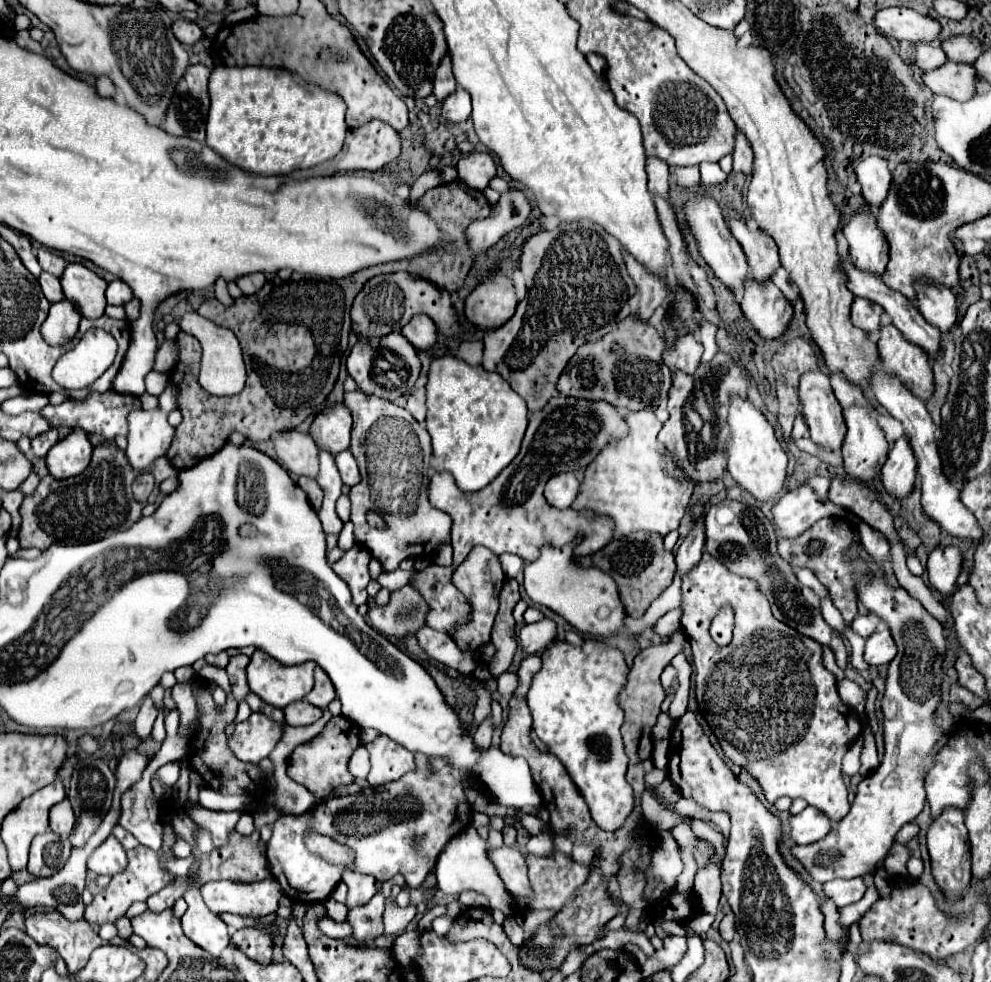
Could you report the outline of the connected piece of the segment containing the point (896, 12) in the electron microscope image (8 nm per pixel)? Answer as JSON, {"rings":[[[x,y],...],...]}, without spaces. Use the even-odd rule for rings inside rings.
{"rings":[[[883,8],[873,20],[887,38],[907,42],[933,42],[941,30],[939,22],[911,8]]]}

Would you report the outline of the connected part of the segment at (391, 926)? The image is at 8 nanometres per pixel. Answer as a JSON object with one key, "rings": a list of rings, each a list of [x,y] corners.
{"rings":[[[388,898],[383,914],[383,924],[385,924],[385,932],[383,934],[389,936],[389,934],[405,932],[407,926],[411,924],[411,920],[415,918],[415,914],[417,914],[417,908],[413,904],[409,904],[407,908],[399,908],[395,902]]]}

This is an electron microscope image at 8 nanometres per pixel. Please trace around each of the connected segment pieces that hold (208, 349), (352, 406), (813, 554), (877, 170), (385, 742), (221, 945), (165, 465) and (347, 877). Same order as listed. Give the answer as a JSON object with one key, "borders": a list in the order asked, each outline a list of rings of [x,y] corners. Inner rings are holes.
{"borders":[[[[187,312],[181,318],[181,330],[185,330],[187,334],[193,334],[203,348],[203,356],[201,356],[201,388],[207,390],[209,394],[215,396],[235,396],[245,388],[245,362],[243,362],[243,354],[241,354],[241,346],[237,344],[237,338],[231,330],[221,328],[217,324],[213,324],[211,320],[199,316],[197,312]]],[[[361,390],[345,394],[345,406],[353,414],[353,430],[351,430],[351,452],[361,470],[361,482],[349,490],[351,500],[351,522],[355,524],[355,540],[365,546],[383,566],[385,570],[395,570],[405,558],[431,556],[439,544],[449,542],[453,520],[449,514],[437,510],[429,502],[429,480],[423,472],[423,452],[419,446],[419,438],[413,430],[415,418],[405,410],[395,406],[389,400],[365,394]],[[367,512],[377,512],[385,520],[385,528],[369,526]]],[[[841,516],[821,518],[809,530],[805,530],[805,534],[801,534],[797,538],[781,538],[779,540],[779,554],[791,566],[809,568],[819,578],[819,582],[829,590],[833,604],[839,608],[839,612],[843,614],[843,620],[847,624],[851,624],[853,618],[857,616],[855,578],[857,578],[857,574],[865,572],[865,566],[861,566],[861,562],[853,562],[853,564],[845,562],[843,552],[847,546],[851,546],[857,540],[859,540],[857,530],[853,530],[853,526],[849,526],[849,522],[845,522],[845,518],[841,518]]],[[[869,156],[861,160],[855,168],[855,176],[861,184],[861,196],[871,204],[871,206],[881,206],[885,200],[885,194],[889,190],[891,182],[891,172],[887,168],[887,160],[879,156]]],[[[379,736],[367,744],[367,750],[371,758],[371,772],[367,776],[367,782],[371,786],[381,786],[385,782],[397,780],[415,766],[413,752],[393,742],[391,738]]],[[[189,884],[183,898],[189,906],[181,918],[185,936],[217,958],[229,946],[227,924],[205,906],[197,884]]],[[[163,458],[161,460],[157,460],[149,470],[153,470],[155,468],[155,484],[157,484],[157,488],[159,488],[159,484],[165,480],[165,478],[171,478],[171,476],[177,476],[177,470],[173,470],[173,466],[169,466],[169,462],[165,460],[163,462]]],[[[345,870],[343,882],[345,882],[347,888],[349,888],[347,902],[345,902],[345,906],[347,906],[349,910],[355,908],[355,906],[367,904],[367,902],[377,894],[375,878],[373,878],[373,876],[363,876],[363,874],[355,874],[355,872],[351,872],[351,870]]]]}

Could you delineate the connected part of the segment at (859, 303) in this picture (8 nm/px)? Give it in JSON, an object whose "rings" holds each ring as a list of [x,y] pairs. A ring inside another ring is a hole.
{"rings":[[[855,298],[851,306],[851,320],[857,328],[865,332],[877,332],[879,330],[879,316],[883,308],[875,302],[869,302],[867,298]]]}

